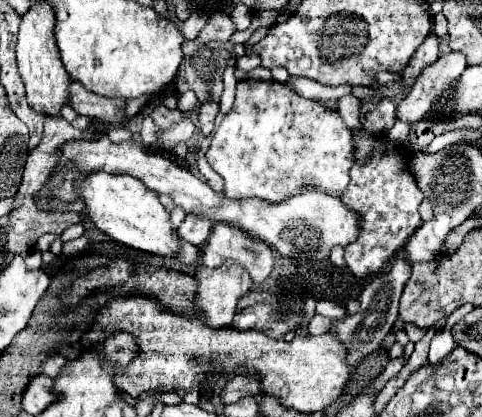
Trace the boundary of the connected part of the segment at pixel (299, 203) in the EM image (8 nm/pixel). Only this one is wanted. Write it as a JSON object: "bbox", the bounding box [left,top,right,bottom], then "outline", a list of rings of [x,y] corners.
{"bbox":[38,137,358,259],"outline":[[[102,137],[98,141],[70,141],[62,147],[62,157],[54,169],[60,171],[68,161],[74,161],[76,165],[66,173],[64,183],[48,197],[38,201],[40,209],[48,209],[50,199],[60,201],[76,201],[72,181],[84,173],[92,171],[106,171],[114,175],[132,175],[140,179],[148,189],[156,191],[158,195],[168,195],[172,201],[182,207],[186,213],[194,213],[198,217],[204,217],[212,223],[230,223],[250,237],[264,241],[270,247],[276,247],[282,255],[296,257],[296,259],[328,259],[330,249],[334,245],[346,247],[352,243],[358,235],[358,217],[354,211],[350,211],[338,197],[326,195],[318,189],[304,189],[298,195],[292,195],[292,199],[284,199],[282,203],[262,203],[262,199],[226,199],[224,193],[216,193],[206,181],[192,175],[188,169],[182,169],[174,165],[170,159],[146,153],[142,145],[128,141],[128,143],[112,143],[108,137]]]}

